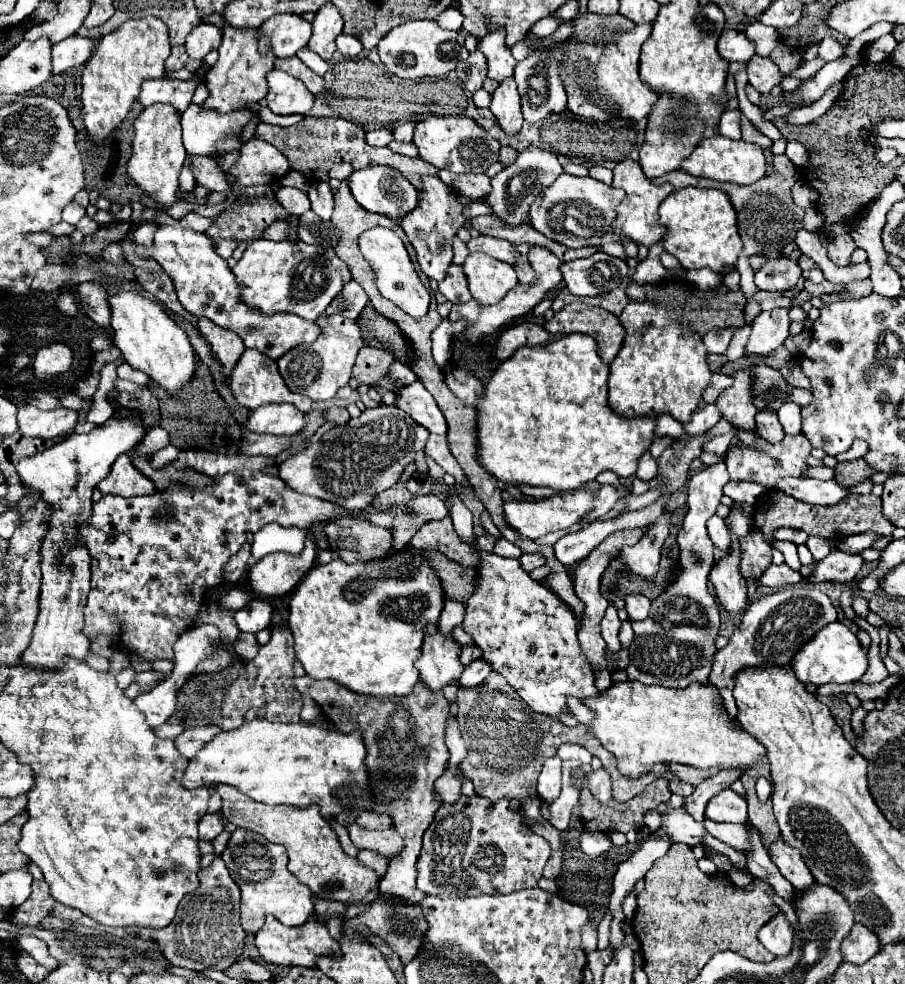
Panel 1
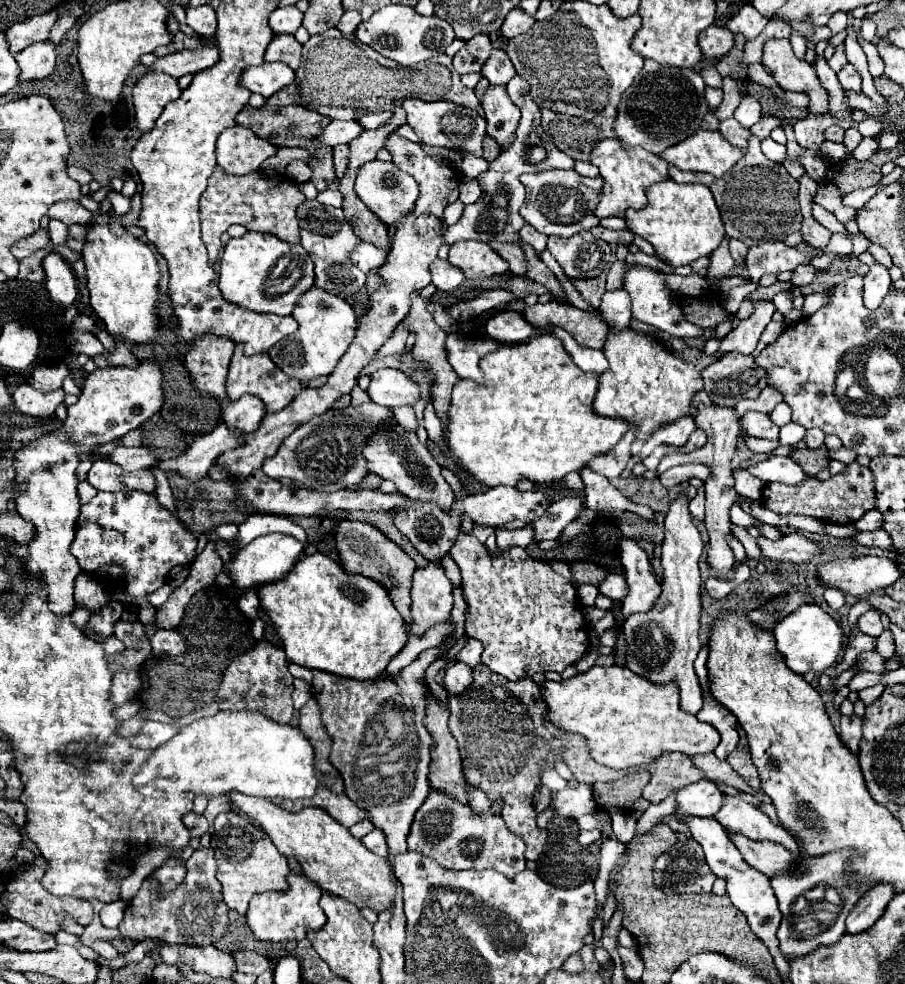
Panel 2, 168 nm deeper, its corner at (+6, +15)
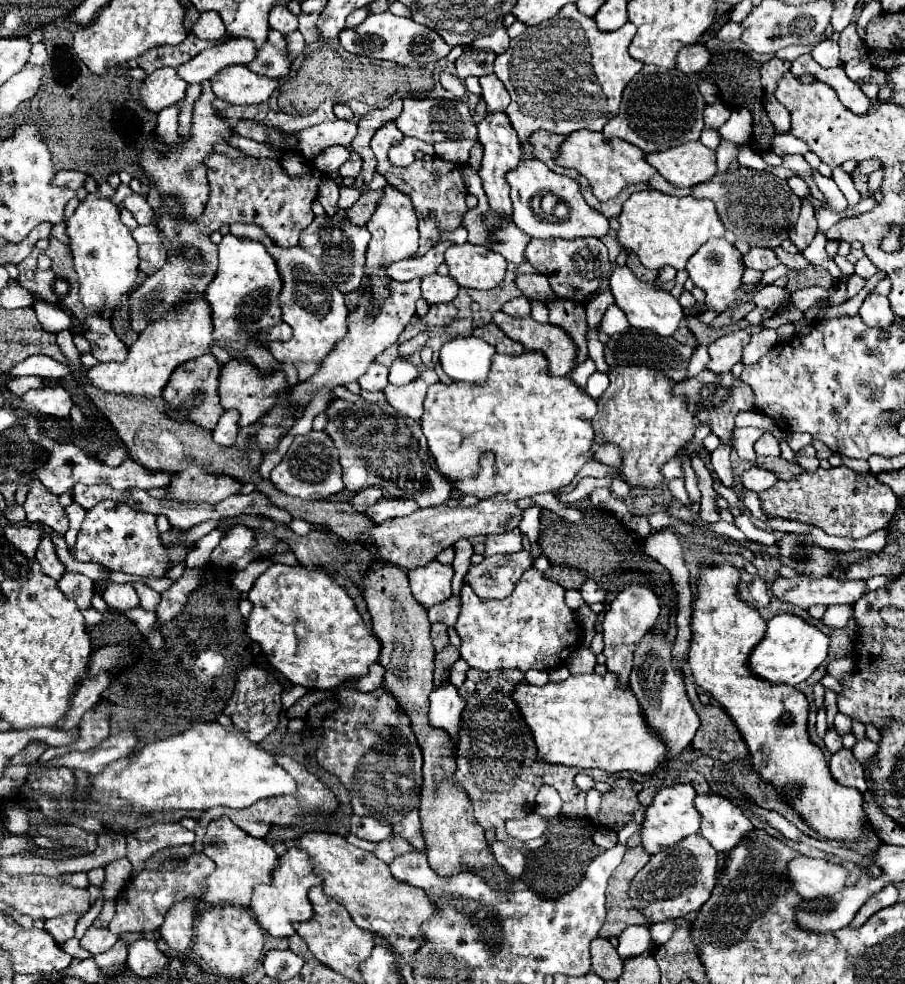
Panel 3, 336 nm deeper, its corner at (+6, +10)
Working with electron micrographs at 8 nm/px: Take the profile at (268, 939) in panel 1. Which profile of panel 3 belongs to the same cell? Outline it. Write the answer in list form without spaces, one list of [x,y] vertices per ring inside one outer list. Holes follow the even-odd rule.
[[[289,843],[287,853],[279,857],[279,867],[277,867],[277,873],[273,873],[271,885],[257,885],[253,889],[253,897],[249,905],[251,913],[271,937],[291,937],[295,933],[293,923],[309,921],[309,917],[315,915],[311,901],[307,897],[309,889],[315,885],[321,885],[321,877],[313,875],[309,855],[305,855],[295,843]]]

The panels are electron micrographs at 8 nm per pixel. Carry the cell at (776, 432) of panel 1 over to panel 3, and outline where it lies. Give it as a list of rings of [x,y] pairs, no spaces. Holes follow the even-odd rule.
[[[763,433],[763,435],[755,441],[755,453],[757,453],[757,455],[775,455],[775,457],[779,457],[779,455],[781,455],[779,441],[777,441],[771,433]]]

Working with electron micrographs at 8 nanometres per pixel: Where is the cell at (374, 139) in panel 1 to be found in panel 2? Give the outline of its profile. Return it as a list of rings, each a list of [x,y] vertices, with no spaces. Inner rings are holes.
[[[333,120],[329,126],[325,126],[325,130],[321,130],[321,134],[317,134],[315,144],[317,146],[331,146],[335,148],[337,144],[347,144],[353,138],[357,138],[363,132],[363,128],[359,126],[357,120]]]

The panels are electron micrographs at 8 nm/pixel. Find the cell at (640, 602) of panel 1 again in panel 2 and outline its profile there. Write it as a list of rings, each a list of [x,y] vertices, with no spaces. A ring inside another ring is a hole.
[[[609,574],[601,584],[599,584],[599,594],[611,598],[611,600],[621,600],[627,592],[625,578],[621,574]]]

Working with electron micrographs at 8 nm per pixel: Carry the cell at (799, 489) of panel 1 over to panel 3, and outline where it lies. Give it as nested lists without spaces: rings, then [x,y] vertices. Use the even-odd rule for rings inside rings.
[[[757,465],[751,467],[751,469],[747,469],[747,471],[743,473],[743,477],[741,477],[741,485],[743,485],[745,489],[755,491],[755,493],[761,493],[761,491],[773,487],[777,481],[779,481],[779,479],[777,479],[775,473],[767,471],[765,467],[757,467]]]

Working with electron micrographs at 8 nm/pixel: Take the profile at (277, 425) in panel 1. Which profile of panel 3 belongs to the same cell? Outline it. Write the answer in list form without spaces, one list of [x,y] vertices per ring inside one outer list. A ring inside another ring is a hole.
[[[229,409],[221,415],[213,431],[213,441],[217,441],[217,445],[223,445],[223,447],[233,447],[237,433],[239,433],[239,411]]]

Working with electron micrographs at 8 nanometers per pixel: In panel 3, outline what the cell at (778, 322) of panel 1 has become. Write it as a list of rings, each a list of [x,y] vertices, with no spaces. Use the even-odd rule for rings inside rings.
[[[743,329],[733,331],[725,337],[719,337],[715,343],[709,345],[709,355],[711,361],[707,363],[707,369],[715,371],[715,373],[725,373],[731,371],[731,367],[741,361],[743,357],[743,349],[749,345],[751,335]]]

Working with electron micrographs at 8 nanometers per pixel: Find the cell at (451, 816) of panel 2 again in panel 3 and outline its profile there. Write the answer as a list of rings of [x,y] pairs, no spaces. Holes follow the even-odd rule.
[[[413,809],[411,813],[407,813],[401,821],[401,825],[395,825],[393,827],[395,835],[403,837],[409,845],[413,845],[417,851],[425,853],[427,847],[425,847],[425,839],[423,839],[423,833],[421,833],[421,819],[419,819],[419,809]]]

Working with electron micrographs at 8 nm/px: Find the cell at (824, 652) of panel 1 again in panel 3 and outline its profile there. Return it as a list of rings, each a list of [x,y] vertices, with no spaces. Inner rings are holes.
[[[777,615],[767,621],[767,633],[761,645],[757,645],[749,657],[749,667],[755,675],[763,677],[769,683],[789,683],[799,685],[805,681],[825,659],[829,651],[829,635],[819,631],[813,623],[797,615]]]

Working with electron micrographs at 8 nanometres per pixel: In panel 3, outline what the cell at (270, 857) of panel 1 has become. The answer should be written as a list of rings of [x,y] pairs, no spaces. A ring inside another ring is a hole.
[[[219,817],[209,823],[203,853],[209,859],[213,859],[217,865],[213,875],[207,877],[209,887],[203,895],[203,901],[209,907],[221,905],[221,903],[249,907],[253,887],[257,883],[271,883],[273,871],[277,869],[277,855],[275,855],[273,847],[267,845],[263,839],[257,839],[257,837],[245,833],[229,817]]]

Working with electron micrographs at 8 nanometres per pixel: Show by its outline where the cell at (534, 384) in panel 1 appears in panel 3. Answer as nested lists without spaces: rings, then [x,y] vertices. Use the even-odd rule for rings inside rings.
[[[525,351],[521,355],[497,353],[493,355],[489,381],[485,381],[485,385],[431,385],[425,399],[421,429],[439,471],[453,481],[459,493],[475,495],[479,499],[505,495],[505,499],[517,501],[535,493],[553,493],[569,485],[579,469],[591,461],[593,413],[595,399],[589,397],[585,389],[577,387],[571,377],[551,377],[547,357],[541,351]]]

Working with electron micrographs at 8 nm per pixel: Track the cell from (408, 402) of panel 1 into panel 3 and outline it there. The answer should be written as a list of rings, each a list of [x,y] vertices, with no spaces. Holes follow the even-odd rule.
[[[373,363],[369,369],[367,369],[367,373],[361,377],[361,381],[359,381],[359,385],[361,385],[361,389],[363,391],[383,391],[385,387],[387,387],[387,375],[389,375],[389,369],[387,367],[383,367],[383,365],[379,365],[379,363]]]

